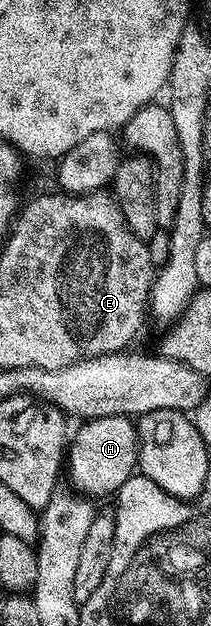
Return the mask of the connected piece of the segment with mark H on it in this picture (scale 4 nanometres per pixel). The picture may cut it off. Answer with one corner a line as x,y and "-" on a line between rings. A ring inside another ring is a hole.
93,417
85,420
80,430
75,430
74,436
70,441
70,448
66,453
67,470
74,471
75,479
82,485
81,488
94,499
114,495
137,472
138,458
140,456
140,438
137,426
131,417

